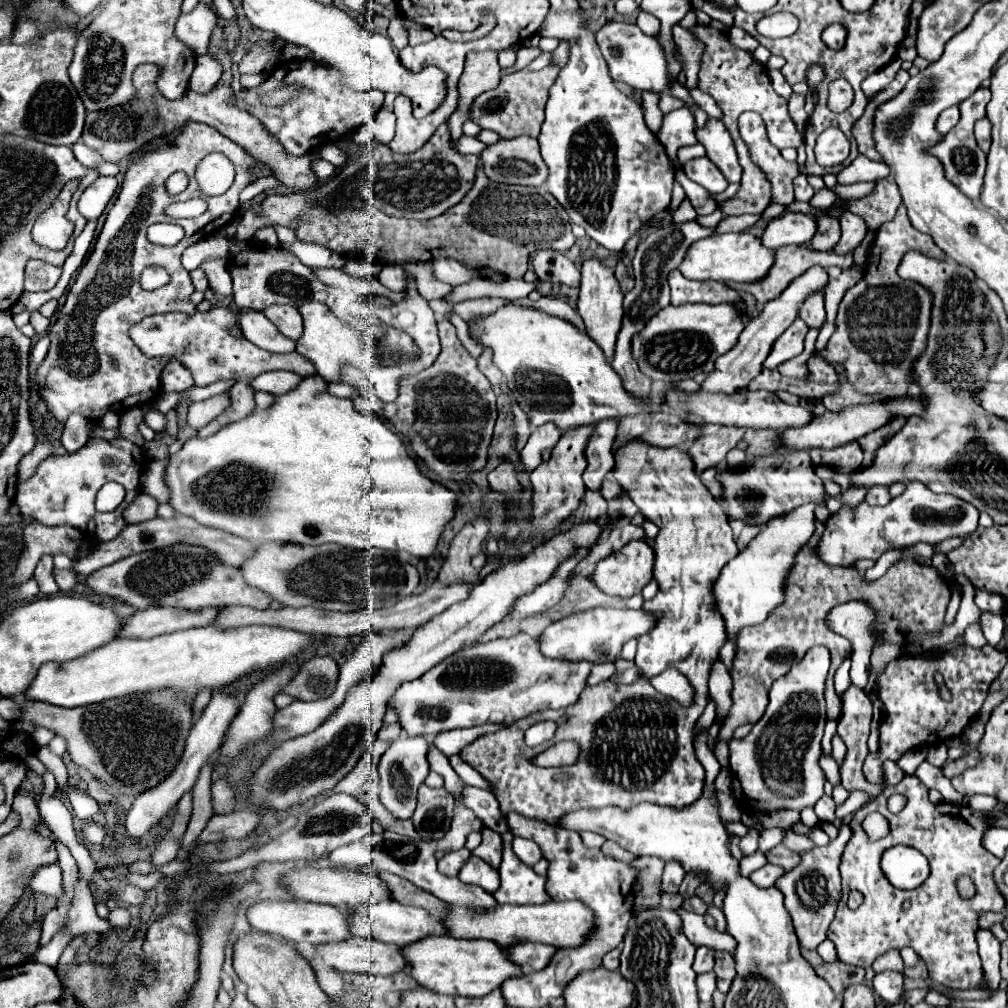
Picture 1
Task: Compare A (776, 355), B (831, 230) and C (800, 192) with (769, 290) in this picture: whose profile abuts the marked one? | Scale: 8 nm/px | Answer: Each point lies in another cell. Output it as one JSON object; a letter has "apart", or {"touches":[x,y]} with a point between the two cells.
{"A":"apart","B":{"touches":[818,250]},"C":"apart"}

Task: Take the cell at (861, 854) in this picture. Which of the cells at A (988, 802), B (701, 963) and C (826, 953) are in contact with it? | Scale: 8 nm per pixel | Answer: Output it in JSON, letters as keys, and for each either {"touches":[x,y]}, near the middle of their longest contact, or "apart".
{"A":{"touches":[975,808]},"B":"apart","C":{"touches":[835,947]}}

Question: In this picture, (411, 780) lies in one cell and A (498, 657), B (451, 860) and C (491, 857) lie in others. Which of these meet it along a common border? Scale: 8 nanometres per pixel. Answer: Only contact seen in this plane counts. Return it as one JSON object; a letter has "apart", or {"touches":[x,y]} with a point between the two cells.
{"A":{"touches":[422,736]},"B":"apart","C":"apart"}

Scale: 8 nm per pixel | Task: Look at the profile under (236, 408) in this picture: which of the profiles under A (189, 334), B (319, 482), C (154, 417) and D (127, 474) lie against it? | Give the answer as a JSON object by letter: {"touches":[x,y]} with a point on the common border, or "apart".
{"A":{"touches":[242,381]},"B":{"touches":[224,425]},"C":"apart","D":"apart"}

